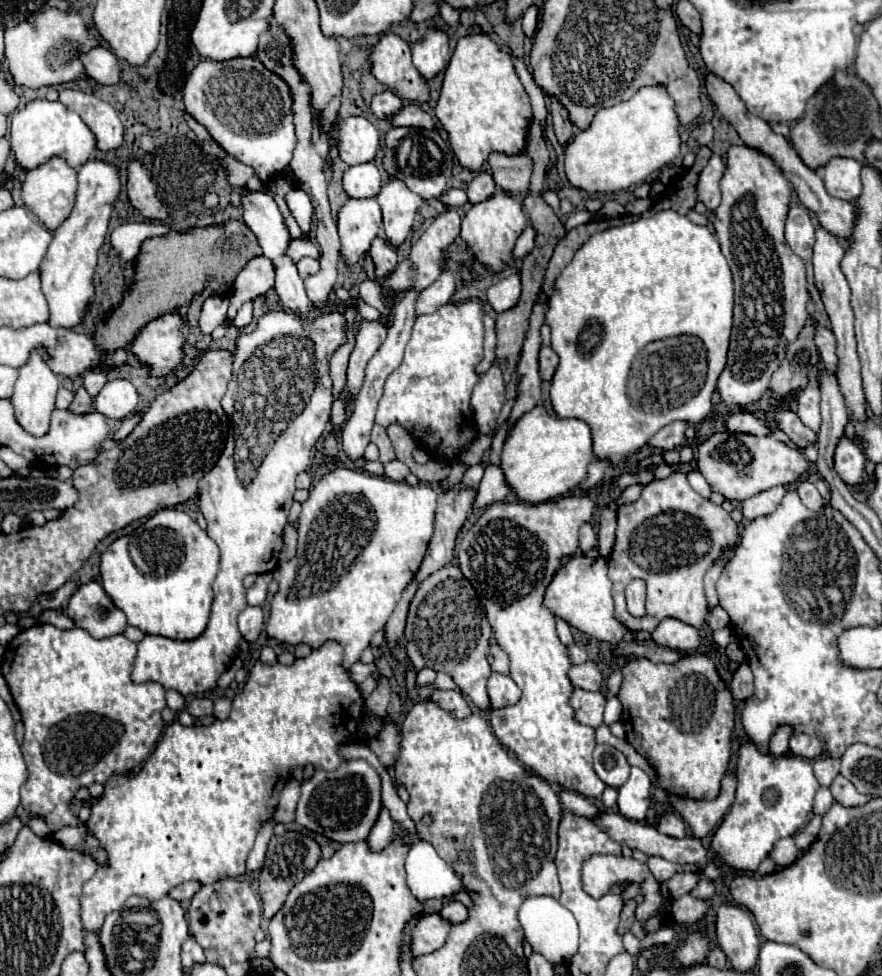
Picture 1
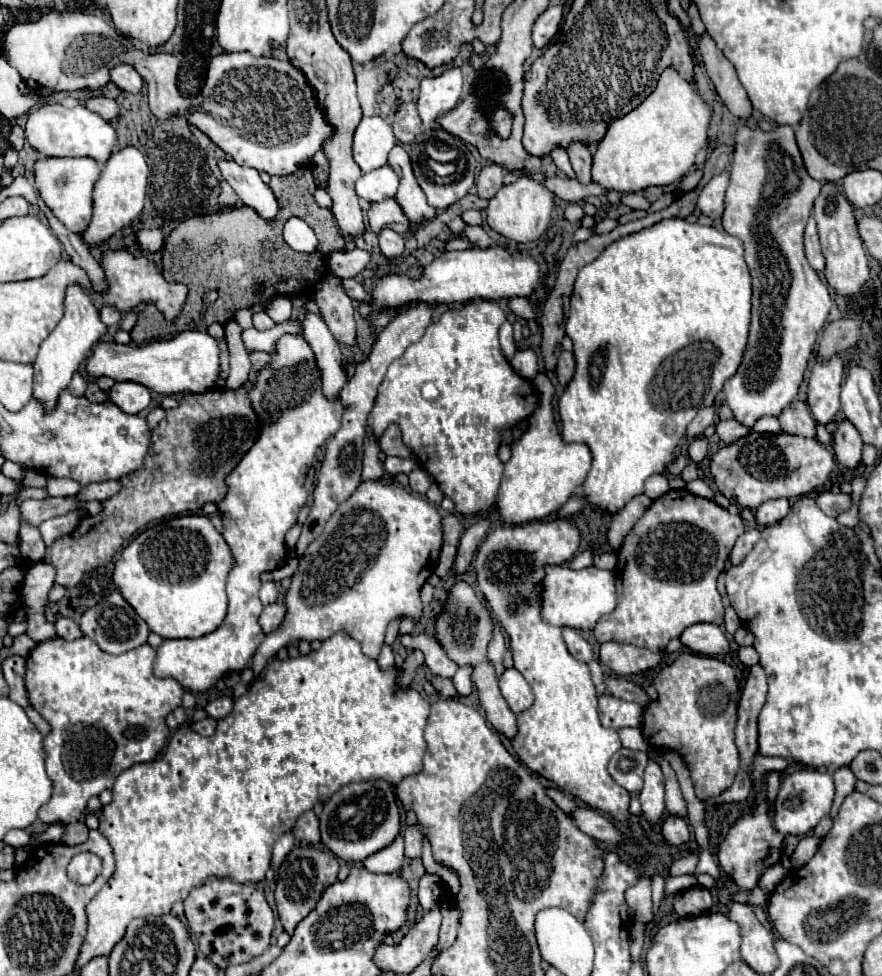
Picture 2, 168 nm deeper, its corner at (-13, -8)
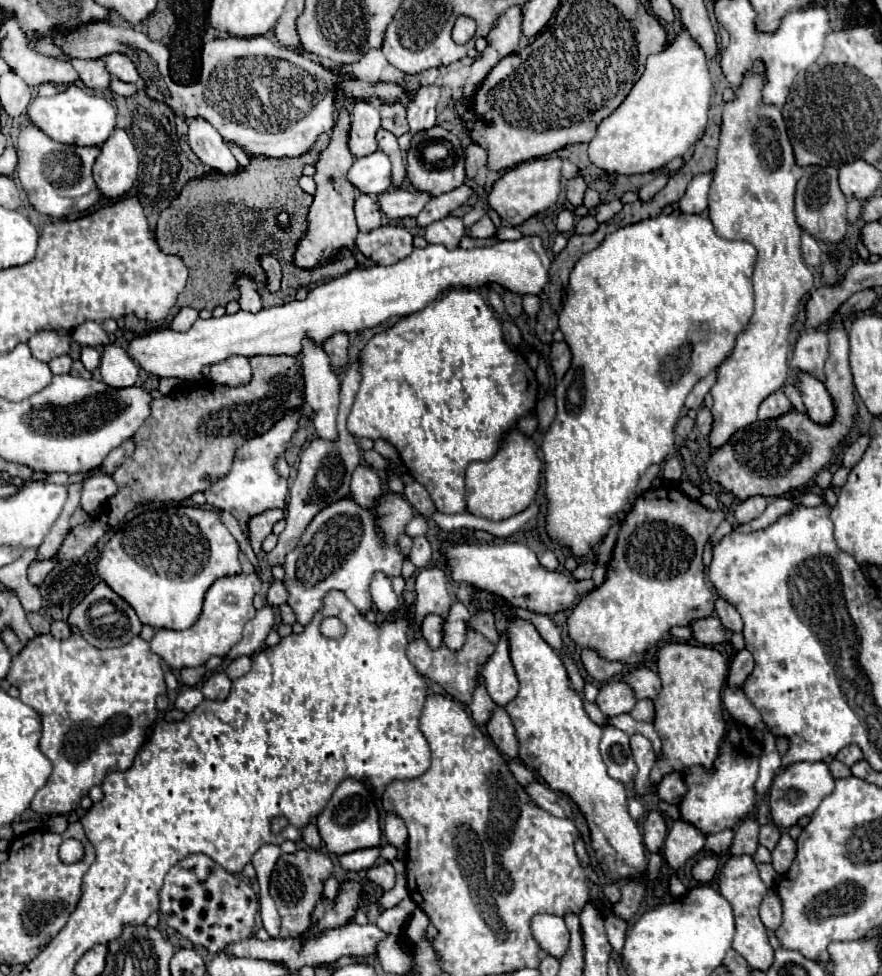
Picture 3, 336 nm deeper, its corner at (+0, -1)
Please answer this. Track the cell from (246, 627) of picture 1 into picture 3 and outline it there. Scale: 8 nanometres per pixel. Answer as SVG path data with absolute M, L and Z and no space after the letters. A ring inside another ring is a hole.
M275 580L273 584L271 584L271 588L269 588L269 592L267 592L267 600L269 600L269 604L273 604L273 606L281 606L285 600L287 600L287 590L285 590L285 584L281 582L281 580Z

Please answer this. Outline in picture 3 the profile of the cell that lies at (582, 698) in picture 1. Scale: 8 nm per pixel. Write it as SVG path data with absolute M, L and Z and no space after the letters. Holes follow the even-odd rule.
M611 680L607 682L597 696L597 706L605 716L617 716L627 714L633 710L637 698L635 692L623 682L623 680Z

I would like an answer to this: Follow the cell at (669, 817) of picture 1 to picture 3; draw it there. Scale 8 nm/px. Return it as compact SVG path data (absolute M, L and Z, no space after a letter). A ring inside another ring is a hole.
M651 812L645 820L645 830L643 830L643 842L649 852L659 852L663 848L667 836L667 826L665 826L665 816L661 812Z

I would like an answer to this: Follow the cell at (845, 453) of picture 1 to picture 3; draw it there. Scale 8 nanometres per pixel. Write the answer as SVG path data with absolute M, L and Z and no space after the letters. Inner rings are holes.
M795 370L795 380L797 380L795 386L803 396L807 416L817 424L829 424L835 416L835 406L825 384L799 370Z

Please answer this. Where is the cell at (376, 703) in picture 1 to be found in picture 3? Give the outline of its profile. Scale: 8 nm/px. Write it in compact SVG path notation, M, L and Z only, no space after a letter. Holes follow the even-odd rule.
M421 568L415 576L417 602L415 624L419 626L427 614L447 616L451 610L451 598L447 594L447 572L443 568Z

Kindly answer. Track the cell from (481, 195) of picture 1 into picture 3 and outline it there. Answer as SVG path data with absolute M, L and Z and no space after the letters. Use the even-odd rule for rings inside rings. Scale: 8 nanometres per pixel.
M469 144L465 148L465 172L467 178L475 178L477 170L487 164L487 152L479 144Z

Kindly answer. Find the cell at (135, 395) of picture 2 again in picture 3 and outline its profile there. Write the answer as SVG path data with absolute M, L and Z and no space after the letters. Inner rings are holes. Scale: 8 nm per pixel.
M109 344L105 346L105 352L101 356L99 372L105 384L113 388L127 388L127 386L135 386L139 376L139 366L125 352L125 348Z

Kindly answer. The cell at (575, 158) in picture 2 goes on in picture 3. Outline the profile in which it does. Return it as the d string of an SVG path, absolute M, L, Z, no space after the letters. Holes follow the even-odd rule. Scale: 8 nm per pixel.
M581 176L571 178L571 180L567 182L567 200L569 200L575 208L581 206L581 204L583 204L583 194L585 194L585 190L587 190L587 184L585 184L585 180L583 180Z

